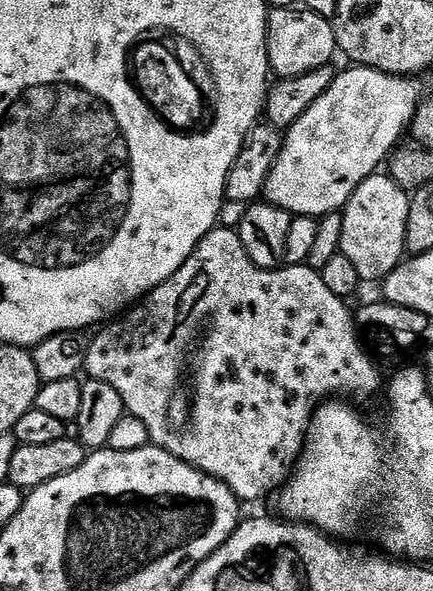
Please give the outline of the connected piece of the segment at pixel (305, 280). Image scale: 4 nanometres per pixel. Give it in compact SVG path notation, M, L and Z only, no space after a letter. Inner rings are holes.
M215 229L205 235L191 259L167 283L159 285L133 310L114 321L119 323L101 328L103 331L91 343L89 341L86 347L84 371L90 379L99 379L102 383L112 385L112 389L120 393L127 412L144 421L153 446L162 447L168 453L180 457L180 461L216 477L221 483L228 485L228 489L232 489L239 501L246 502L247 499L254 503L257 499L264 498L278 482L281 484L287 478L286 455L282 450L289 443L296 442L302 431L302 406L312 402L317 395L330 397L331 387L338 385L347 375L358 375L358 371L366 375L366 363L362 363L362 355L358 355L358 359L350 355L359 336L354 331L354 319L346 308L347 300L332 293L332 289L324 285L321 274L315 268L309 265L282 265L277 269L257 267L242 241L241 234L237 230L222 230Z

